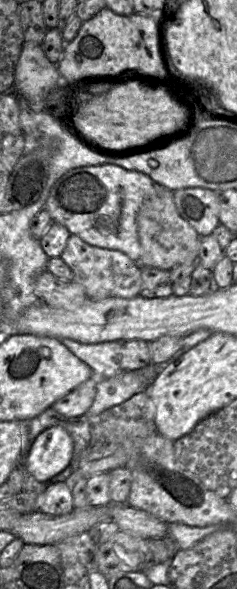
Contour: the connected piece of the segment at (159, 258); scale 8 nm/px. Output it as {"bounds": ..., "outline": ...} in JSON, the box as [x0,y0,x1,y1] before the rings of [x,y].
{"bounds":[137,183,201,271],"outline":[[[154,183],[153,192],[144,201],[137,216],[137,232],[141,247],[138,263],[141,267],[154,267],[170,271],[184,262],[198,260],[201,237],[178,213],[173,191]]]}

